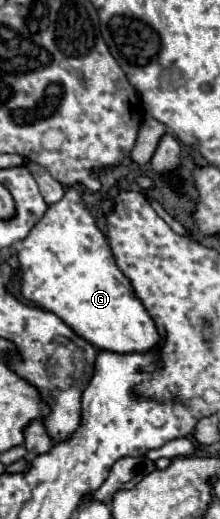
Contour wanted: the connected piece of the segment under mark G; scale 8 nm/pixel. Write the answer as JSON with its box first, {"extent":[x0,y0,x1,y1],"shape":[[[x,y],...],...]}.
{"extent":[18,188,160,352],"shape":[[[74,188],[68,190],[60,202],[48,206],[44,218],[22,240],[22,250],[18,252],[18,260],[22,270],[22,280],[20,280],[22,296],[34,302],[38,308],[54,312],[80,338],[88,340],[94,348],[110,350],[110,352],[144,352],[158,344],[160,336],[156,332],[154,320],[150,318],[138,296],[134,294],[130,280],[118,270],[106,236],[98,230],[94,218],[86,210],[80,194]]]}

